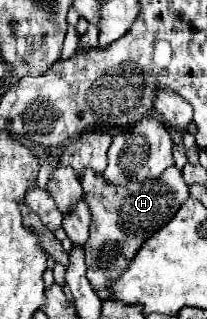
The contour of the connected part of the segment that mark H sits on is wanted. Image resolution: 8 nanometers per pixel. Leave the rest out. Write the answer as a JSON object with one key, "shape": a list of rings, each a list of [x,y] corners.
{"shape":[[[170,166],[170,170],[166,170],[166,174],[158,178],[158,182],[130,182],[126,186],[114,186],[106,182],[102,174],[84,170],[80,184],[92,212],[90,238],[84,246],[88,280],[96,294],[106,300],[112,296],[110,286],[126,272],[142,244],[178,212],[178,206],[188,200],[190,192],[182,180],[182,170],[178,170],[176,166]]]}

